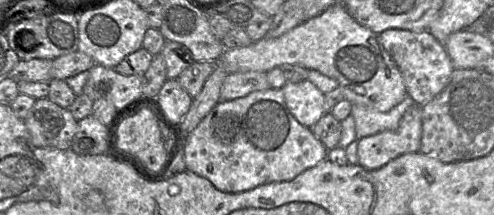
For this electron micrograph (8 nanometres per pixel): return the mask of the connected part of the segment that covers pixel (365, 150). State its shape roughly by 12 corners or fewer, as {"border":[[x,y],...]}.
{"border":[[422,107],[395,130],[358,139],[358,164],[378,169],[419,152]]}

